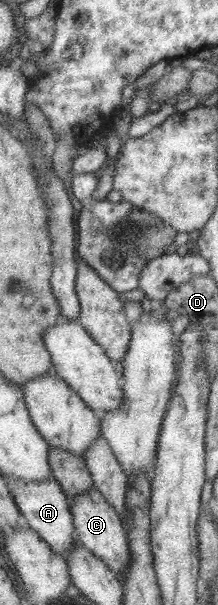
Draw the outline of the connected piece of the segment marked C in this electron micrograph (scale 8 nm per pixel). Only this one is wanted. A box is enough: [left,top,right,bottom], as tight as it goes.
[69,489,130,573]

